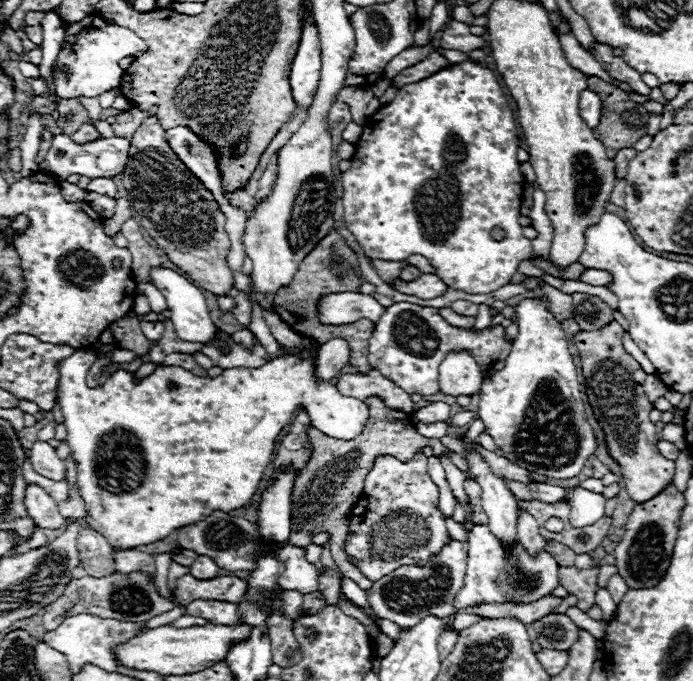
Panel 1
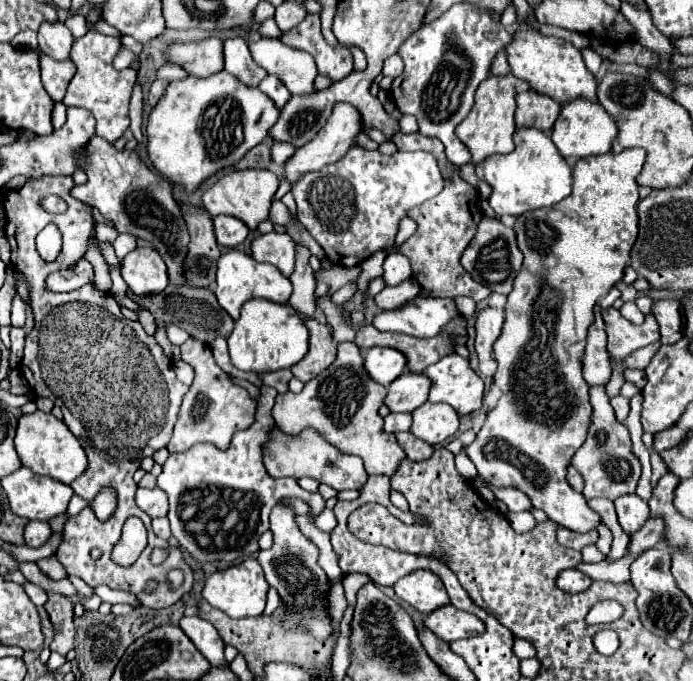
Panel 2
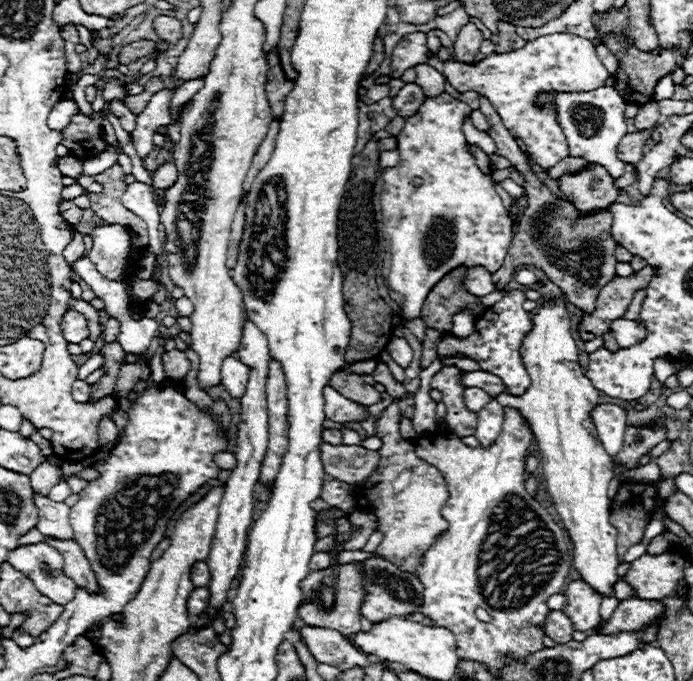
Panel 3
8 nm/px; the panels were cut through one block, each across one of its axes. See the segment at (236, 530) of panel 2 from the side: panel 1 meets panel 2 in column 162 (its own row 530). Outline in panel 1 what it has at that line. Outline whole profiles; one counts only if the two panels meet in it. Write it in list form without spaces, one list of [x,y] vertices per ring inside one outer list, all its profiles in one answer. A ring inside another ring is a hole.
[[[474,524],[472,530],[466,530],[466,554],[468,554],[468,568],[464,586],[454,598],[454,610],[468,610],[482,602],[514,602],[514,604],[532,604],[546,594],[552,594],[552,590],[560,584],[558,582],[558,562],[550,552],[540,552],[536,556],[530,556],[520,542],[512,546],[508,552],[500,538],[496,538],[486,524]]]

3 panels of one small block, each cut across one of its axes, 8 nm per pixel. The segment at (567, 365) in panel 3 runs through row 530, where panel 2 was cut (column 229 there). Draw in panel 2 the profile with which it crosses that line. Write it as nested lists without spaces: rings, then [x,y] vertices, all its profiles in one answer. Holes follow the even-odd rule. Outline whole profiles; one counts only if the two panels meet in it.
[[[248,558],[236,566],[230,566],[222,572],[214,572],[204,586],[204,600],[210,602],[214,608],[222,610],[230,618],[246,618],[246,616],[260,616],[266,606],[266,594],[268,594],[268,584],[264,578],[264,572],[258,564],[256,558]]]

